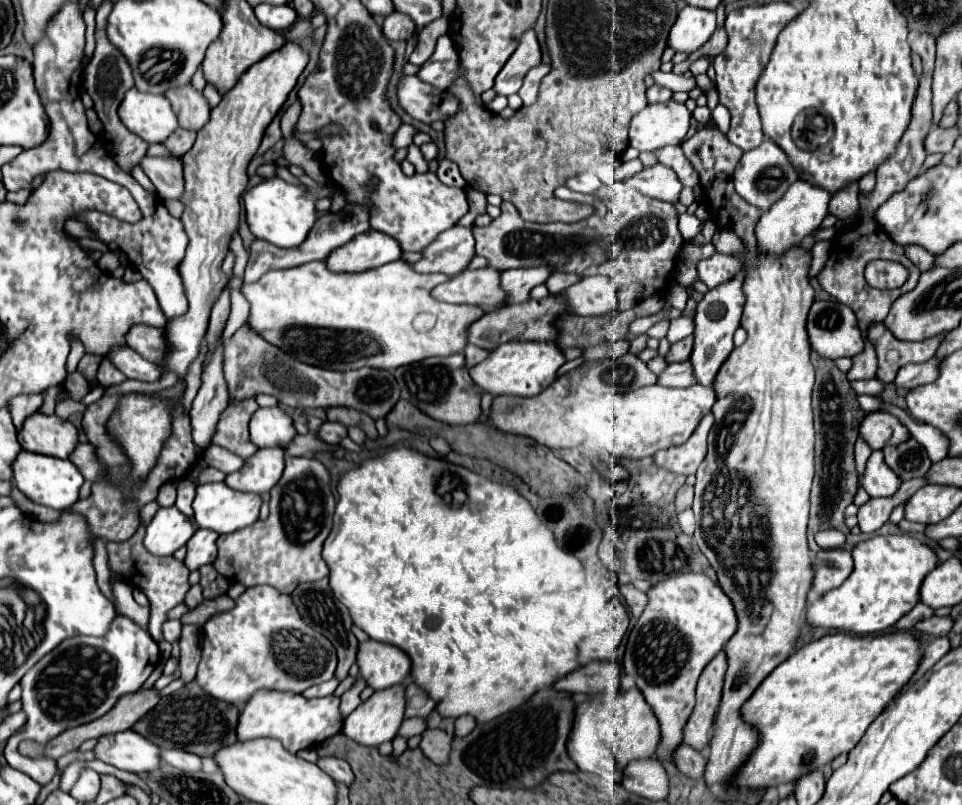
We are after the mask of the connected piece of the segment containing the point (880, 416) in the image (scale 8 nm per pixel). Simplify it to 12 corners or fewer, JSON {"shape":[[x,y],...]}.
{"shape":[[869,413],[859,435],[871,449],[903,443],[909,431],[891,413]]}

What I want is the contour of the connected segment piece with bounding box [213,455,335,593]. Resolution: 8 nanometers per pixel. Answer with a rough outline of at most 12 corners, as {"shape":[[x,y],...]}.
{"shape":[[287,457],[271,513],[219,535],[219,575],[293,593],[329,575],[331,475]]}

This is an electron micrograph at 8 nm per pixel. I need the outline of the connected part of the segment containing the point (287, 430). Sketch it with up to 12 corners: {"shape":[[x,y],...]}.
{"shape":[[259,407],[249,435],[257,447],[287,447],[297,431],[281,407]]}

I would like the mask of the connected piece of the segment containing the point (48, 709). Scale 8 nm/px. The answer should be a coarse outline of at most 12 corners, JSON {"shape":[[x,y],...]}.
{"shape":[[117,615],[71,637],[21,679],[25,731],[3,751],[41,787],[50,758],[19,753],[135,693],[159,647]]}

